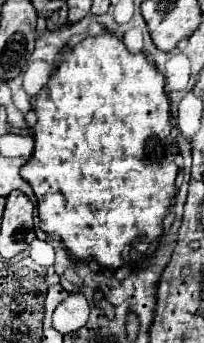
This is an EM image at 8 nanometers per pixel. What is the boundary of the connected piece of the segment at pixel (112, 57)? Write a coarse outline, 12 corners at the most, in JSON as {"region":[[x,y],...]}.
{"region":[[64,54],[20,174],[80,262],[148,256],[176,196],[164,76]]}

